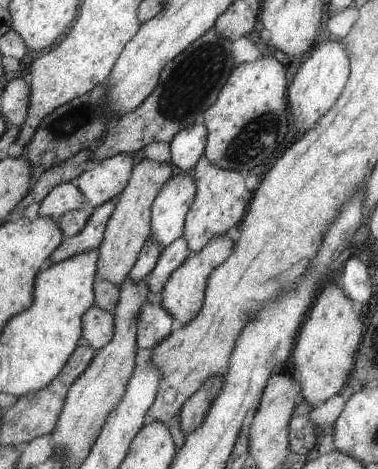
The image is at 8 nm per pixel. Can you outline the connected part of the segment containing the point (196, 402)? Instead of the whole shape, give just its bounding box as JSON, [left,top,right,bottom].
[179,376,225,435]

